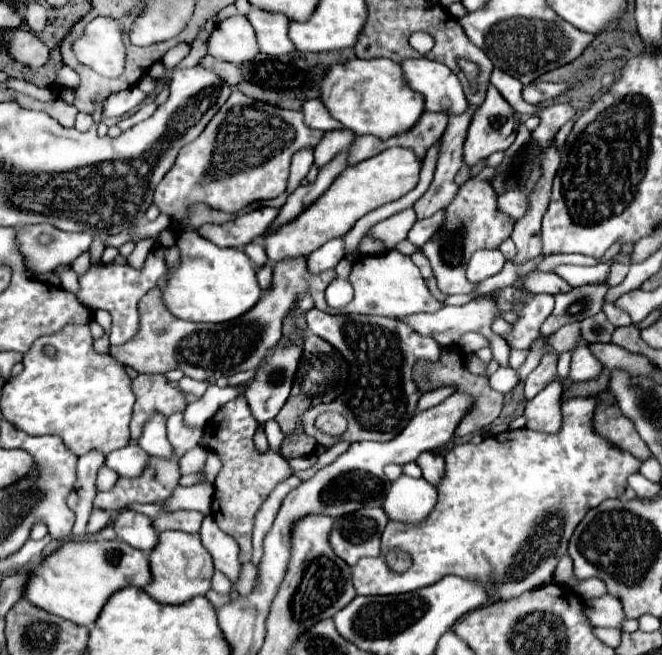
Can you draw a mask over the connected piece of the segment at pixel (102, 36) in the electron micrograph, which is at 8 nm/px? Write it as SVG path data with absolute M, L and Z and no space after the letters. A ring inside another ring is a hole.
M108 17L95 18L74 43L74 53L96 73L104 77L120 77L126 59L120 23Z

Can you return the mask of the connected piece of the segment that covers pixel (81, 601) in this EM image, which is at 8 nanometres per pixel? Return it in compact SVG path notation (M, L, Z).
M68 541L56 553L46 557L32 569L32 577L26 587L26 599L40 609L74 621L76 625L92 625L110 595L124 587L144 589L148 585L148 555L140 549L132 549L124 541Z

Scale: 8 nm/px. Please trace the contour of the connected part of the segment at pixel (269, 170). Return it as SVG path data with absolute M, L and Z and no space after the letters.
M234 89L200 137L180 149L172 169L154 191L154 205L170 217L170 229L178 235L194 203L238 213L252 201L274 199L286 189L292 155L304 147L314 149L322 137L324 133L304 125L302 111L280 109Z

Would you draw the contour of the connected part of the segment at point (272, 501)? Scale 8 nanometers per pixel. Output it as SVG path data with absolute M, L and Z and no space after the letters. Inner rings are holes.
M290 475L286 481L278 483L276 489L270 493L270 497L262 503L260 511L256 513L254 517L254 537L252 537L252 545L254 545L254 551L252 551L252 563L258 565L260 559L262 559L262 541L268 533L268 529L272 527L272 521L282 505L282 499L286 497L288 491L292 491L296 485L300 485L300 479Z

